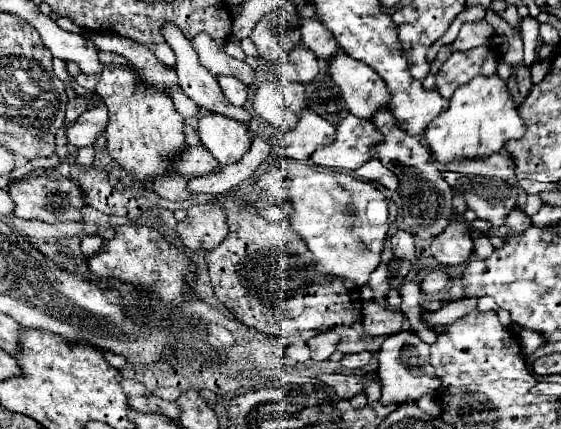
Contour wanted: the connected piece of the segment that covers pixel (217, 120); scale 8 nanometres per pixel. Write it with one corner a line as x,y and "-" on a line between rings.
201,112
199,138
213,158
223,166
239,162
251,146
249,130
243,124
213,112

